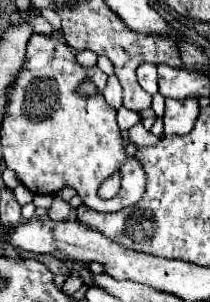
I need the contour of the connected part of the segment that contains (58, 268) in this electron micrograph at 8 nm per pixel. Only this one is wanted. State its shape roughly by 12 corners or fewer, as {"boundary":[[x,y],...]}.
{"boundary":[[36,255],[52,273],[70,275],[64,261],[54,255]]}

